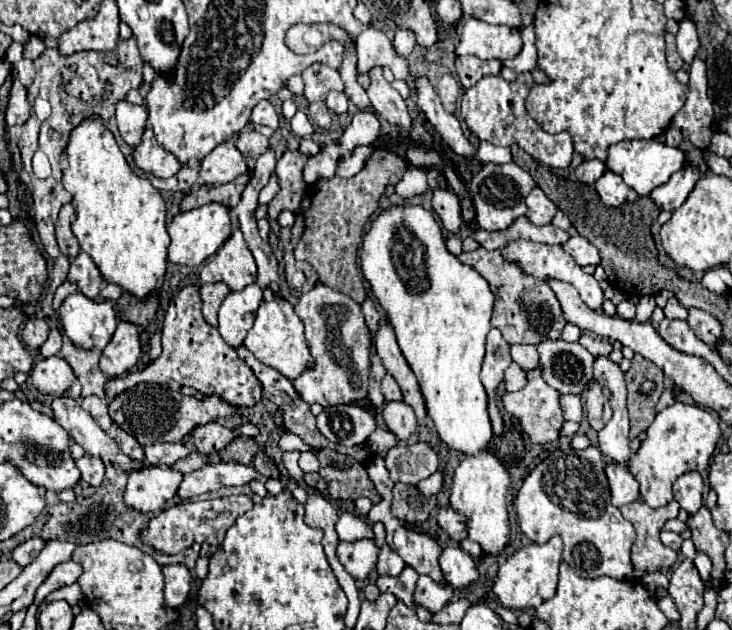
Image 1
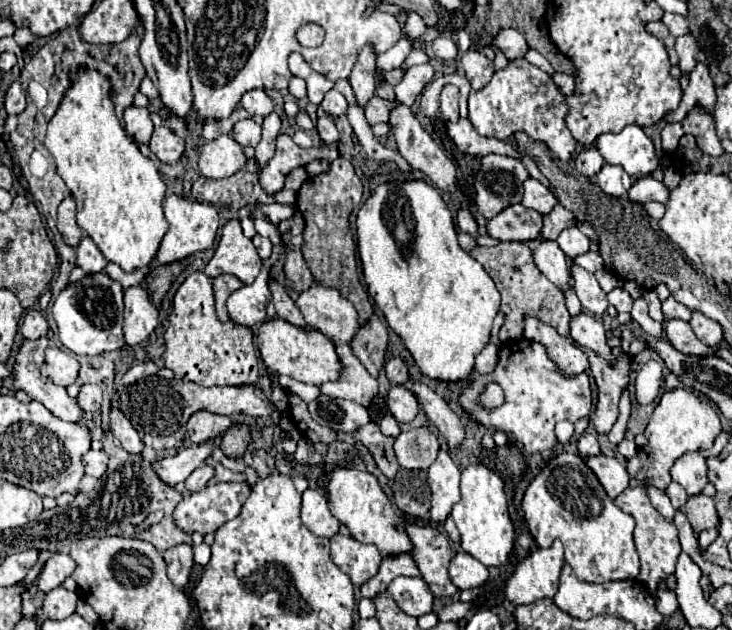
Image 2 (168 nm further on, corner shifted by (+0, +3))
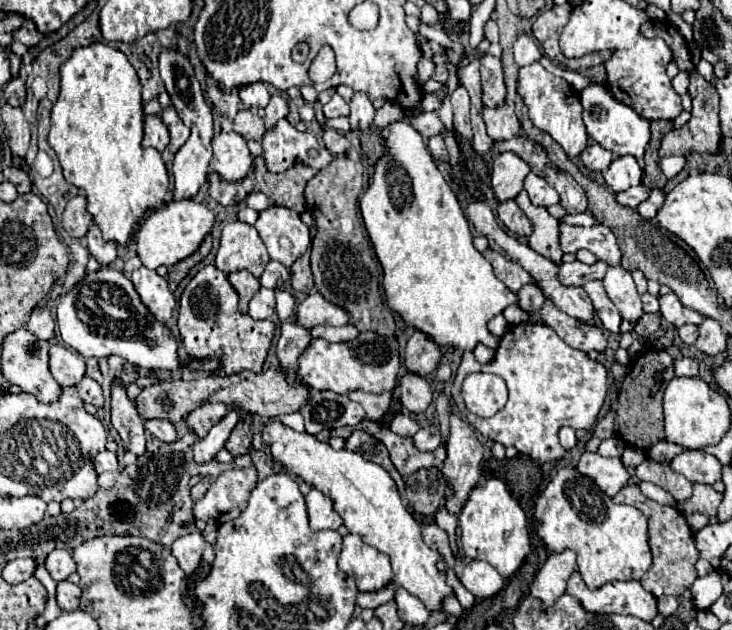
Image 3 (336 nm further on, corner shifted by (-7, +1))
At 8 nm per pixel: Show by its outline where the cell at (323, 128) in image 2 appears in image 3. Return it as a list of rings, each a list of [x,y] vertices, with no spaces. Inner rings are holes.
[[[333,128],[325,130],[323,144],[327,146],[327,150],[331,154],[337,154],[337,156],[341,156],[341,154],[345,154],[349,150],[349,140],[345,138],[345,134],[339,132],[339,130],[333,130]]]

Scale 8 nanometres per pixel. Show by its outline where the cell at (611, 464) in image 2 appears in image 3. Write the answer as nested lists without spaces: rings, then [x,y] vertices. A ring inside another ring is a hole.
[[[583,452],[577,470],[595,480],[595,484],[607,494],[615,496],[629,482],[629,472],[621,458],[603,458],[593,452]]]

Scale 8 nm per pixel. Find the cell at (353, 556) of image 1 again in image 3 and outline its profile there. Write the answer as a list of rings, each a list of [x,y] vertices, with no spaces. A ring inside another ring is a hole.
[[[347,534],[343,538],[339,568],[355,578],[361,592],[379,590],[393,578],[389,556],[373,546],[363,544],[357,534]]]

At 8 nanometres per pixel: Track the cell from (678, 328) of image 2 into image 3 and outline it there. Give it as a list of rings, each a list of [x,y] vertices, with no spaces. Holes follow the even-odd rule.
[[[685,324],[685,326],[677,328],[677,334],[679,334],[679,338],[681,338],[685,344],[695,344],[699,332],[697,332],[697,326],[693,326],[693,324]]]

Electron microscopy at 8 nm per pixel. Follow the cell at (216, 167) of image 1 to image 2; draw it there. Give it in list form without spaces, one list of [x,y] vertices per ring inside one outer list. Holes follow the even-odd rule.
[[[222,134],[216,140],[204,142],[198,164],[202,176],[222,180],[236,174],[246,164],[246,156],[230,134]]]

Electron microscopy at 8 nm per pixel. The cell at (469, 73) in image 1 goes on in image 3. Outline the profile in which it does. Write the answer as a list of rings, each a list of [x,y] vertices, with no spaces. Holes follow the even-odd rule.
[[[491,54],[481,56],[481,84],[483,84],[483,104],[489,108],[501,106],[507,96],[507,88],[499,58]]]

